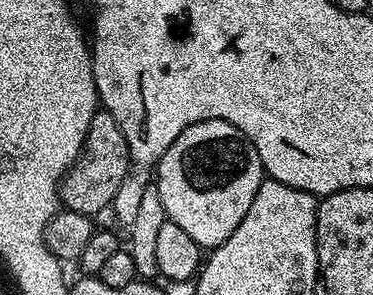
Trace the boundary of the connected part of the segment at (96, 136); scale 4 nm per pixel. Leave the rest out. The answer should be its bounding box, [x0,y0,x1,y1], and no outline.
[58,109,130,216]

